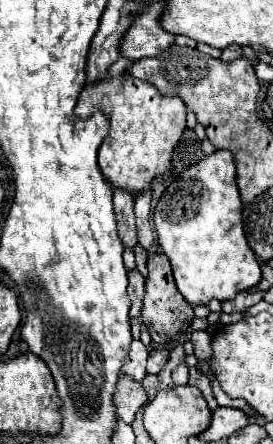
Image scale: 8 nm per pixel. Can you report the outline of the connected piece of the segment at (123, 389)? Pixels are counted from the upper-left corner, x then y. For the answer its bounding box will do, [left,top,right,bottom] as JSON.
[114,378,146,424]

